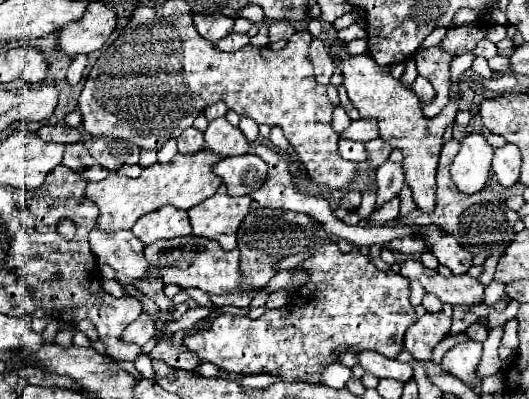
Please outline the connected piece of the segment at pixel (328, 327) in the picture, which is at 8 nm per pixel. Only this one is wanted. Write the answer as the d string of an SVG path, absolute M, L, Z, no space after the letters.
M313 239L313 241L309 243L309 247L307 247L307 253L309 253L309 257L307 257L297 269L307 271L309 277L307 277L307 281L305 281L303 287L299 287L295 293L291 293L289 303L287 303L285 307L281 307L281 309L267 309L259 319L249 319L247 315L231 315L231 313L217 315L217 317L211 321L211 325L209 325L207 329L201 329L201 331L197 331L197 333L193 333L193 335L185 333L183 343L185 343L185 347L187 347L191 353L195 353L195 355L199 357L199 363L213 363L213 365L217 365L221 371L227 371L227 373L245 373L245 375L249 375L249 373L269 373L269 375L279 375L279 377L283 377L285 381L305 381L303 377L313 375L313 373L319 373L319 365L335 363L337 357L339 357L341 353L347 353L347 351L351 351L351 353L377 351L377 353L381 353L381 355L385 355L385 357L389 357L389 359L397 359L397 355L403 351L403 337L405 337L407 327L413 325L413 323L417 321L417 317L415 317L415 307L409 303L409 279L405 279L403 275L399 275L399 273L395 273L395 271L391 271L391 269L389 269L389 271L377 269L359 249L353 249L351 253L341 253L339 247L337 247L337 243L335 243L335 241L329 241L329 239Z

